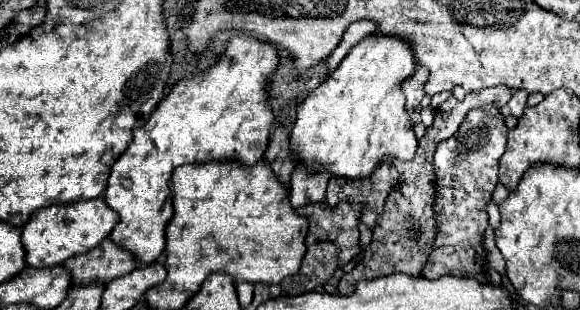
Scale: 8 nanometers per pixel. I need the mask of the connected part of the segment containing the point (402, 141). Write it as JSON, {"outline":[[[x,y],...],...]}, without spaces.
{"outline":[[[370,34],[298,106],[292,150],[308,170],[328,170],[342,178],[368,178],[384,158],[412,160],[418,148],[414,122],[406,112],[402,84],[414,74],[416,58],[404,38]]]}

